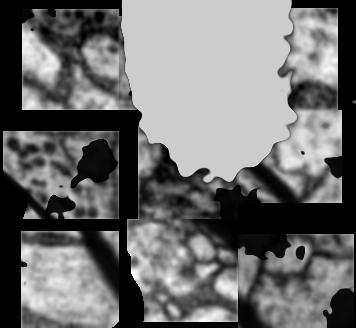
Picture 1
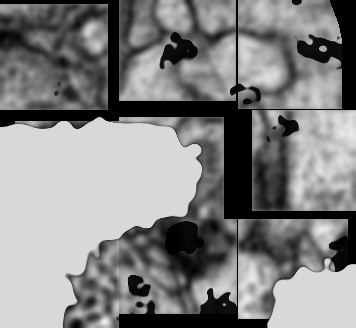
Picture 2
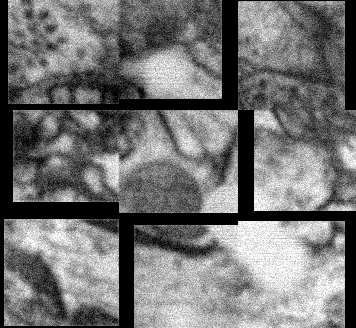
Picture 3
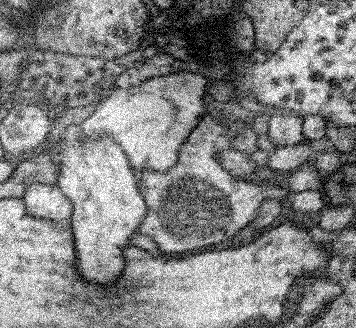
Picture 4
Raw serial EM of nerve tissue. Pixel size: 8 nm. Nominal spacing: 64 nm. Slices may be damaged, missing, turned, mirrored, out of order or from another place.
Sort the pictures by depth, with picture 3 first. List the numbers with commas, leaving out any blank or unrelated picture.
3, 4, 1, 2

